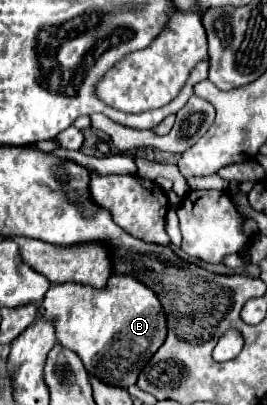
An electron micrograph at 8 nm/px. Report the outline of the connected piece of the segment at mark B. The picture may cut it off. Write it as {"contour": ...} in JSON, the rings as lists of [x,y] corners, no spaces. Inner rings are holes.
{"contour":[[[114,274],[104,288],[54,284],[40,304],[40,316],[54,320],[58,342],[82,358],[88,374],[112,386],[136,384],[140,370],[166,340],[166,312],[158,296],[126,274]]]}

